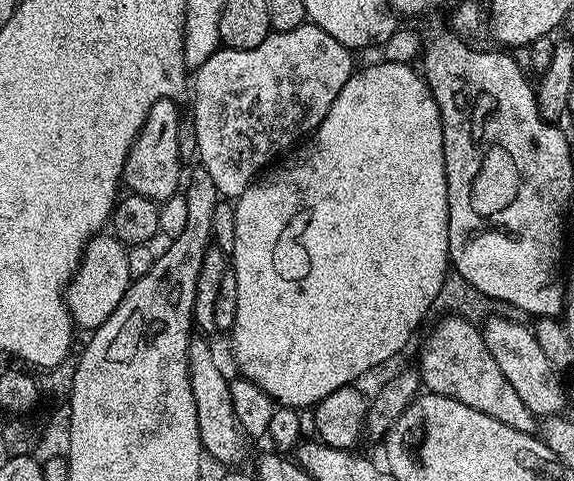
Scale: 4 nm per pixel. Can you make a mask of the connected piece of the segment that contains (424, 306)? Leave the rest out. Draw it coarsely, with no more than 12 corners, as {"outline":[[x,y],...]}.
{"outline":[[359,68],[233,202],[245,380],[392,360],[451,268],[446,131]]}

